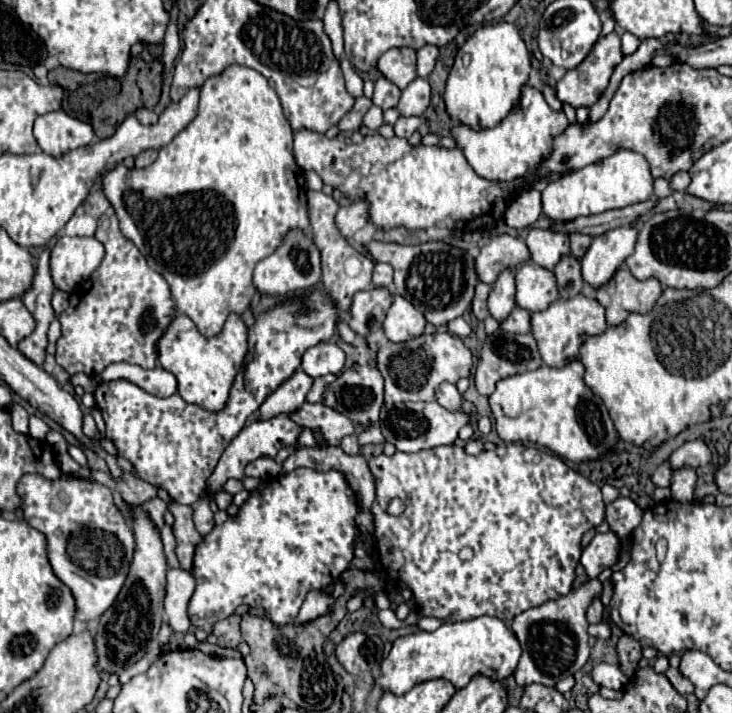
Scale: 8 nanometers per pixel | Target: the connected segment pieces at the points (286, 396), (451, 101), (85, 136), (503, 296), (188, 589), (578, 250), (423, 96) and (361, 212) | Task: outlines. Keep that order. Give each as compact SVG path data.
M301 368L287 380L283 382L259 408L259 416L261 418L271 418L283 412L295 412L303 400L305 394L309 392L309 388L313 386L313 378L305 372L301 372Z
M501 20L475 30L457 50L455 64L447 78L443 98L451 120L465 122L475 130L499 124L517 104L521 86L527 82L529 72L529 50L515 24Z
M63 110L39 116L35 120L33 134L37 138L39 148L51 156L61 156L69 150L87 146L95 138L93 128L87 122L75 120L67 116Z
M505 268L499 274L497 282L493 284L493 290L491 290L489 302L487 302L489 314L497 322L505 320L511 314L511 310L515 308L513 296L515 296L515 272L513 272L513 268Z
M171 568L167 574L167 594L165 594L165 612L169 618L169 626L175 632L189 630L187 606L195 590L195 580L189 570Z
M573 232L573 236L569 238L571 238L571 254L575 258L583 258L583 254L591 244L591 236L581 236L581 232Z
M415 78L401 94L397 110L401 116L421 116L431 102L431 86L427 78Z
M361 198L361 200L351 202L349 206L341 206L337 212L335 224L345 238L351 238L357 230L369 224L369 202Z

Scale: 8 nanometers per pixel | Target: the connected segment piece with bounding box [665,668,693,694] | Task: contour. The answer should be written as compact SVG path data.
M667 668L665 676L669 678L669 682L673 684L673 688L675 688L679 694L691 694L691 692L693 692L693 684L691 684L677 668Z

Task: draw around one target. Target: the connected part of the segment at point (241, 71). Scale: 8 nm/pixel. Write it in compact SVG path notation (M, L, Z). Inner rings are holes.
M229 66L223 74L209 78L201 86L201 100L199 100L197 118L183 132L179 132L165 148L159 150L159 156L151 166L141 168L141 170L137 170L137 168L129 170L129 168L119 164L113 170L105 172L103 174L103 192L105 192L107 200L111 202L111 206L115 208L115 214L121 222L123 236L129 238L141 250L149 268L153 268L155 272L159 272L167 280L177 310L187 314L195 322L199 332L205 336L219 334L229 312L241 314L249 306L249 302L255 294L255 286L251 282L253 268L259 260L263 260L265 256L275 252L275 248L281 244L281 238L285 236L285 232L289 232L291 228L301 228L303 232L311 232L309 214L307 214L305 178L303 178L303 170L297 166L297 162L293 158L293 130L283 116L283 110L281 110L281 104L277 100L275 90L267 84L267 80L259 72L245 68L245 66Z

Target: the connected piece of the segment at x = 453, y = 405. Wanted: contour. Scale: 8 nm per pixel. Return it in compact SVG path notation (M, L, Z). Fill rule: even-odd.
M441 384L441 388L437 388L437 402L447 410L459 410L465 400L461 398L455 384Z

